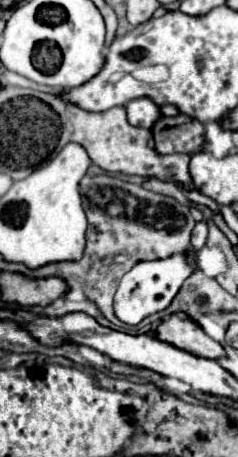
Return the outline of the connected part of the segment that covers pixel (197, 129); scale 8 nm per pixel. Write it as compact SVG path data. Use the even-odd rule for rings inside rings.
M179 114L175 118L163 116L153 126L153 138L159 154L195 154L205 148L203 124L185 114Z

